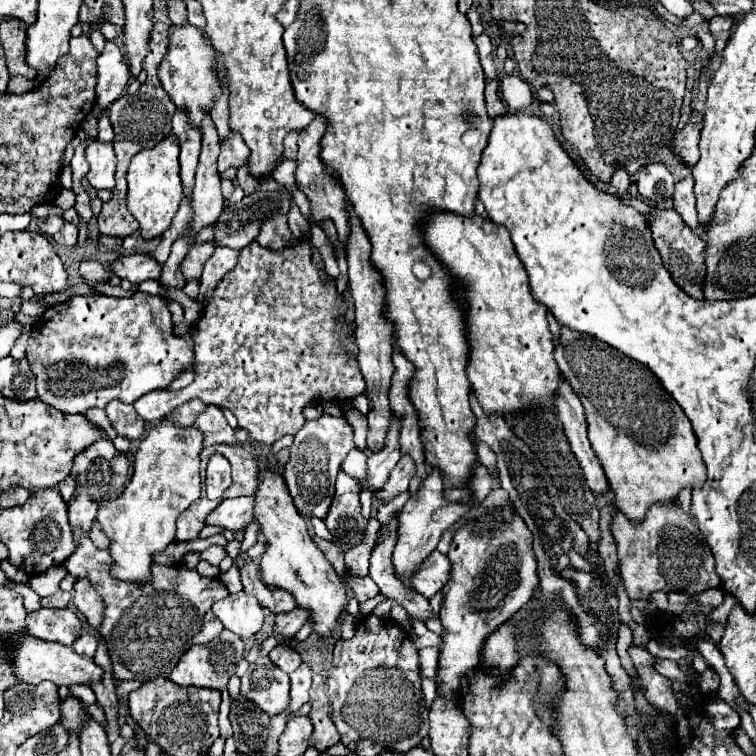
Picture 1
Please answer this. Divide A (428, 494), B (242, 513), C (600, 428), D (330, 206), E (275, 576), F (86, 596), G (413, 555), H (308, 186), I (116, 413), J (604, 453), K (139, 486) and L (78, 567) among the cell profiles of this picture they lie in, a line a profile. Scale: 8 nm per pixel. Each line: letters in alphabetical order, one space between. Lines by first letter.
A G
B
C J
D H
E
F
I
K
L

